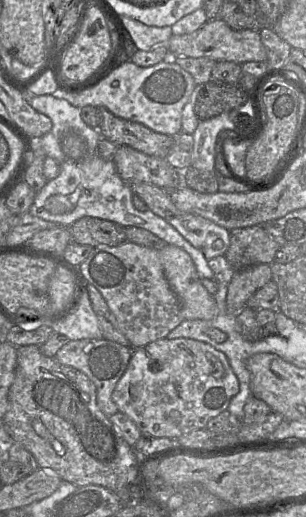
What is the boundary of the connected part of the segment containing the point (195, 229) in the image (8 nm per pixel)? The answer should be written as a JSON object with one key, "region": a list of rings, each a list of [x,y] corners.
{"region":[[[181,214],[165,219],[208,260],[224,256],[230,245],[230,231],[198,215]]]}

